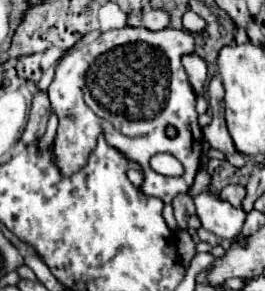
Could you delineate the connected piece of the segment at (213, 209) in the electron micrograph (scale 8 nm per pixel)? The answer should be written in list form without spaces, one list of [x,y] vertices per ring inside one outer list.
[[[210,189],[198,193],[194,197],[194,205],[196,205],[196,215],[200,217],[204,229],[230,241],[240,235],[240,229],[246,217],[246,213],[240,207],[230,205]]]

